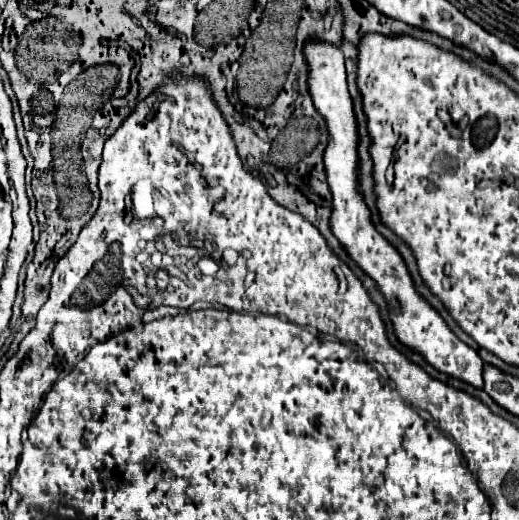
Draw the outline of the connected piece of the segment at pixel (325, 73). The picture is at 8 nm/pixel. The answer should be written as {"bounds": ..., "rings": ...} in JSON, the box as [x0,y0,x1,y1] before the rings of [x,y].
{"bounds":[303,40,483,388],"rings":[[[311,40],[305,44],[303,52],[309,64],[309,90],[313,96],[313,104],[329,126],[329,144],[323,158],[325,158],[327,182],[333,194],[333,216],[331,216],[333,234],[345,246],[349,256],[377,282],[379,290],[383,292],[389,304],[389,316],[393,320],[397,338],[405,346],[423,354],[425,360],[433,364],[439,372],[447,372],[459,380],[473,384],[475,388],[483,388],[483,376],[481,376],[483,360],[473,348],[469,348],[451,332],[451,328],[441,318],[441,314],[415,290],[415,282],[411,278],[411,272],[403,256],[385,236],[377,232],[371,220],[371,210],[365,202],[365,196],[361,192],[361,182],[359,182],[359,154],[357,154],[359,126],[355,118],[353,98],[347,90],[341,50],[331,44]]]}

